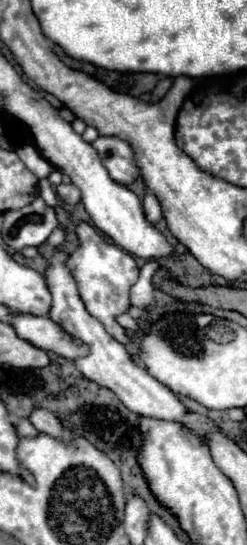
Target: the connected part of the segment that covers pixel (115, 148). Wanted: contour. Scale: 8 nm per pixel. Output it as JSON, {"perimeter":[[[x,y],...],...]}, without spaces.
{"perimeter":[[[100,136],[92,142],[92,146],[98,150],[98,156],[102,160],[102,164],[106,166],[108,174],[112,180],[130,186],[136,182],[138,178],[138,164],[134,160],[134,152],[132,146],[116,136]]]}

